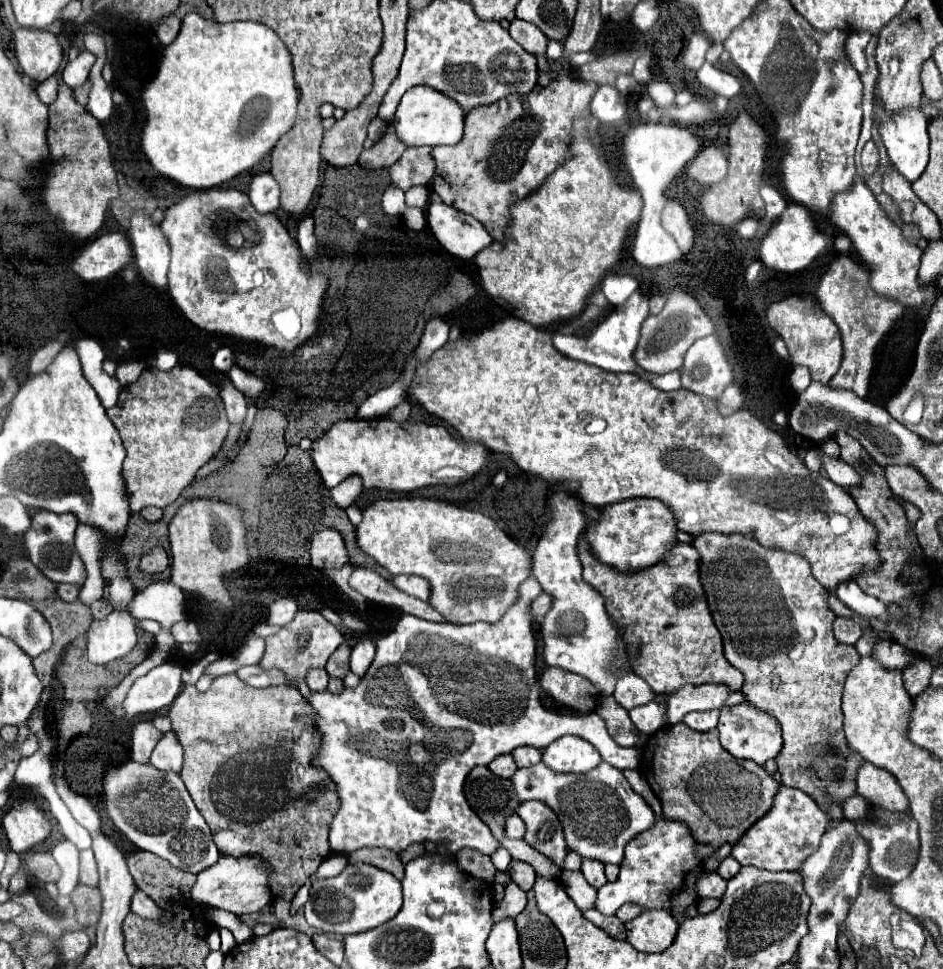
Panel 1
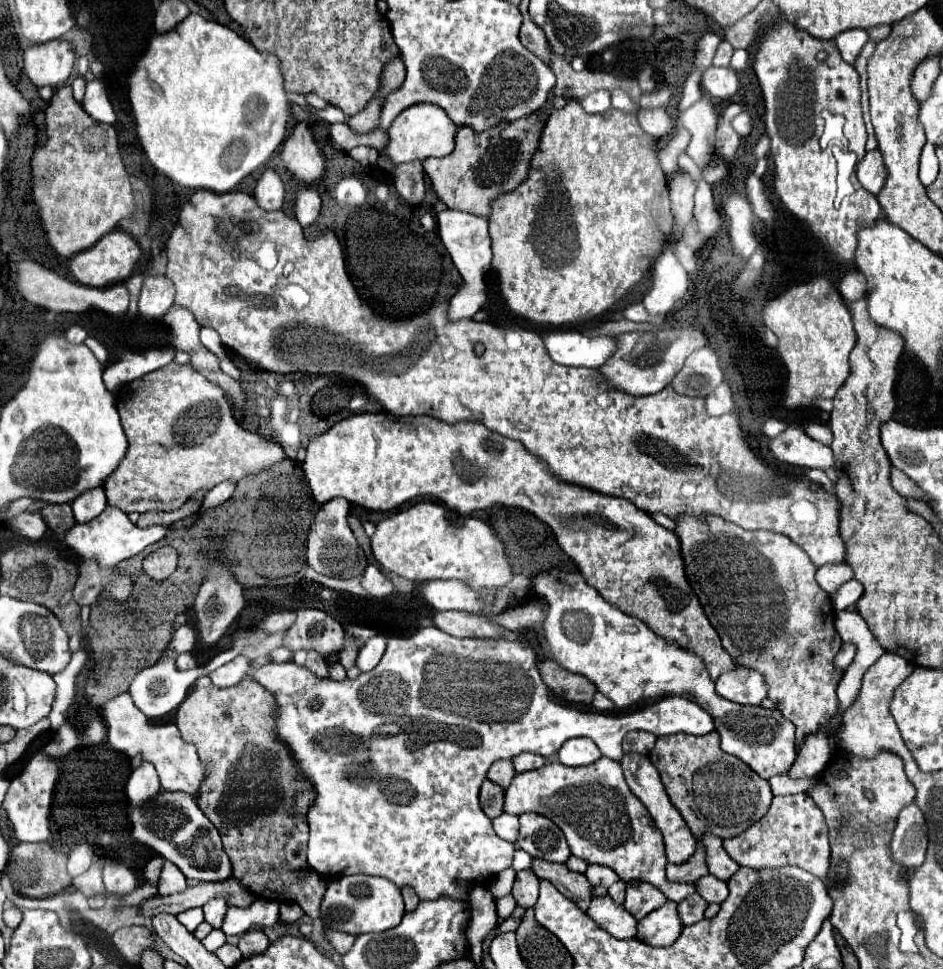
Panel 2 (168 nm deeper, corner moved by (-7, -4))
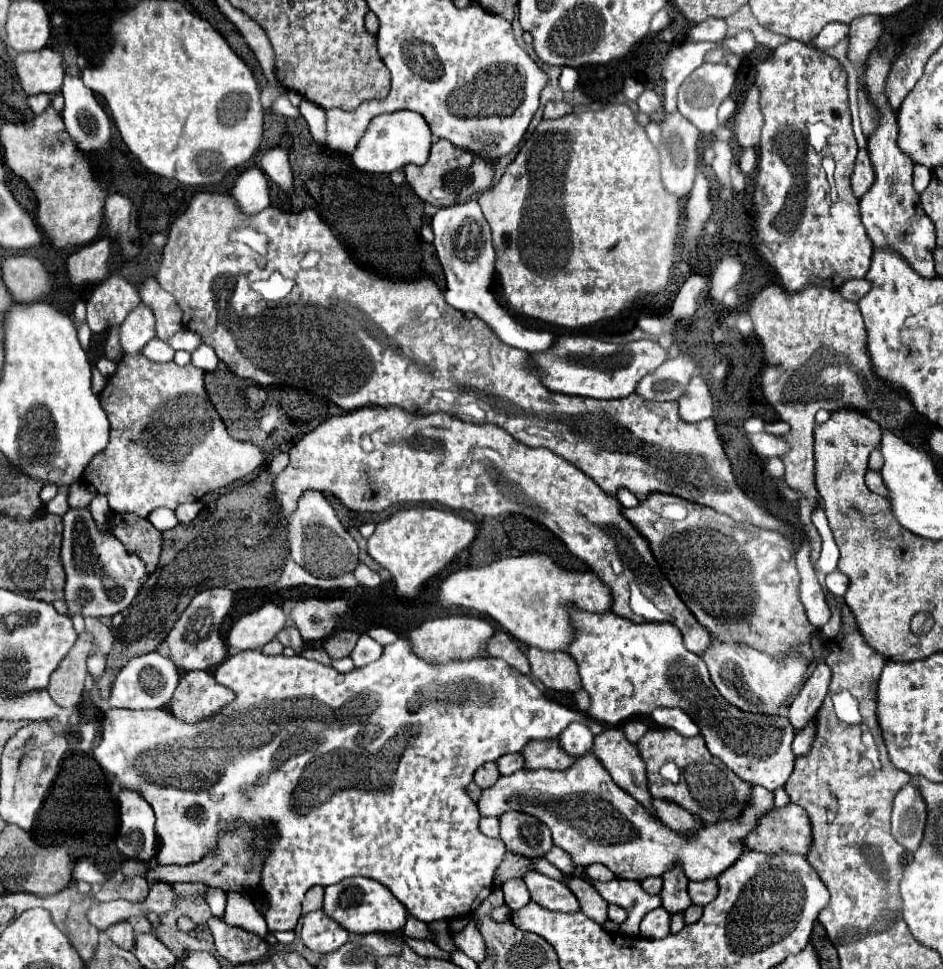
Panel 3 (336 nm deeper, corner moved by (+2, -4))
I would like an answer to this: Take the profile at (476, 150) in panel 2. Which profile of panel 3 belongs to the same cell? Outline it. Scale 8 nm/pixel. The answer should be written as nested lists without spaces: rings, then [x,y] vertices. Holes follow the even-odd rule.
[[[447,140],[433,142],[427,164],[423,164],[423,166],[409,164],[403,170],[405,170],[405,180],[413,188],[413,192],[423,202],[429,202],[437,208],[467,202],[467,196],[487,190],[493,180],[493,166],[489,162],[485,162],[483,158],[473,156],[465,150],[459,150],[457,146],[451,146]]]

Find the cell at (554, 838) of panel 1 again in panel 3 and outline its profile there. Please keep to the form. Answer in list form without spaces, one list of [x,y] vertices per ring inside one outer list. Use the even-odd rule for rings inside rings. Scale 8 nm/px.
[[[507,812],[499,818],[499,822],[501,840],[515,854],[537,858],[549,852],[553,846],[549,828],[535,816],[525,812]]]

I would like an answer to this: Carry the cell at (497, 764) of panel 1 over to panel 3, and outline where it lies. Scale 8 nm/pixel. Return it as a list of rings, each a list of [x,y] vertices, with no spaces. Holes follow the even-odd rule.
[[[487,762],[485,766],[477,768],[477,772],[475,772],[475,784],[483,790],[493,786],[497,780],[499,780],[499,770],[497,770],[495,762]]]

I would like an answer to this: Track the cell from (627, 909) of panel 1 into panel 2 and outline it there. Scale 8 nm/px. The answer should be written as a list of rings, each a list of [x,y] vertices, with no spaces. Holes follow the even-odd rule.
[[[642,882],[640,886],[628,886],[626,890],[626,910],[636,918],[644,918],[652,910],[660,908],[666,902],[666,896],[648,882]]]

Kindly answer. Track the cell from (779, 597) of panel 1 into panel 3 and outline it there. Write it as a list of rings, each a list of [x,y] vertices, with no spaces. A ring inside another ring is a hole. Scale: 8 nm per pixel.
[[[653,492],[639,500],[635,508],[623,508],[623,516],[647,540],[661,572],[677,590],[685,606],[717,640],[739,640],[771,656],[785,654],[785,650],[801,650],[813,660],[811,638],[817,630],[809,624],[805,608],[799,600],[799,572],[795,566],[795,548],[779,532],[757,528],[747,522],[735,522],[709,506],[687,502],[675,494]]]

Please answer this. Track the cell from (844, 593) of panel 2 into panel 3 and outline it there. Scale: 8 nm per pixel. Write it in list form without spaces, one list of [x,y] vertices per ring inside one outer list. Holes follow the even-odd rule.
[[[839,570],[827,574],[825,584],[827,584],[827,590],[829,590],[831,594],[835,594],[835,596],[843,596],[843,594],[847,592],[847,586],[849,586],[847,576],[845,576],[843,572],[839,572]]]

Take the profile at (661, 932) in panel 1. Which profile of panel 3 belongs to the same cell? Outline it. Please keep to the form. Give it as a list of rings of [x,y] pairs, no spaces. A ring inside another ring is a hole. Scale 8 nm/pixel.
[[[655,908],[645,914],[641,920],[641,936],[643,938],[665,938],[669,934],[671,916],[663,908]]]

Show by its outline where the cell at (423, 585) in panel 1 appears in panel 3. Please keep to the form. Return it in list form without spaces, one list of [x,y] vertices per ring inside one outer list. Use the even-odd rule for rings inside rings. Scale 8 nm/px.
[[[523,554],[477,568],[461,568],[443,580],[439,600],[445,608],[459,606],[485,614],[513,638],[541,650],[567,650],[573,642],[569,604],[585,612],[609,612],[613,602],[607,584],[597,574],[565,570],[547,554]]]

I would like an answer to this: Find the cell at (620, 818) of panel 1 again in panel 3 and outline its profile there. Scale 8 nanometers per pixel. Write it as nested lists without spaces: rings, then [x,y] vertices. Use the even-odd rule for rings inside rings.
[[[589,752],[565,772],[519,770],[511,776],[501,776],[491,788],[481,792],[477,808],[481,816],[501,816],[509,810],[521,810],[539,818],[549,826],[553,842],[563,848],[577,866],[599,862],[617,878],[637,882],[649,876],[663,876],[675,866],[683,866],[681,870],[689,880],[703,882],[717,878],[745,852],[743,840],[767,814],[767,802],[773,802],[773,792],[753,786],[749,806],[741,818],[719,824],[703,824],[697,832],[681,836],[675,830],[669,830],[631,794],[619,788],[607,770],[599,766],[599,760]]]

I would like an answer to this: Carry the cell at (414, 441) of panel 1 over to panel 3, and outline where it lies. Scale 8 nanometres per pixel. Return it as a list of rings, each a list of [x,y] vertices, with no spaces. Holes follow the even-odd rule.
[[[397,406],[389,408],[359,408],[355,412],[347,412],[341,416],[333,416],[319,424],[313,432],[305,434],[293,448],[289,466],[273,478],[273,492],[275,504],[279,506],[281,516],[289,516],[301,492],[305,490],[319,490],[335,494],[349,510],[355,512],[381,512],[393,504],[401,502],[437,502],[445,508],[473,512],[478,519],[484,517],[495,518],[503,514],[523,514],[541,524],[545,524],[555,536],[559,536],[571,554],[581,558],[593,572],[613,590],[613,612],[617,616],[625,616],[631,622],[643,622],[641,616],[633,614],[629,606],[629,586],[637,584],[641,592],[653,600],[653,604],[667,612],[673,624],[681,630],[685,646],[701,654],[711,644],[709,632],[693,618],[689,608],[681,602],[679,594],[667,582],[667,578],[657,568],[657,562],[647,546],[647,542],[639,536],[639,532],[623,518],[621,504],[615,496],[603,494],[601,488],[593,480],[587,478],[577,466],[569,464],[561,456],[553,454],[547,448],[527,448],[525,444],[517,442],[507,434],[503,428],[495,424],[471,424],[457,420],[451,414],[427,414],[415,416],[405,412]],[[613,558],[623,564],[623,570],[617,572],[613,568]]]

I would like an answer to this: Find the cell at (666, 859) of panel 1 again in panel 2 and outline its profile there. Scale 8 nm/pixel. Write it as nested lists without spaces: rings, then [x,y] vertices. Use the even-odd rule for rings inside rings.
[[[610,896],[594,898],[590,902],[588,916],[614,938],[630,940],[636,936],[637,920],[622,906],[618,906]]]

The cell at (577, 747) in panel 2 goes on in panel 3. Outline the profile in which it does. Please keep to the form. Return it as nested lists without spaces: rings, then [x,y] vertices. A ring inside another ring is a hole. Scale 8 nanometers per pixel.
[[[573,722],[567,726],[567,730],[561,732],[559,742],[563,750],[569,752],[571,756],[583,756],[593,746],[593,732],[589,730],[589,726],[581,726],[579,722]]]

